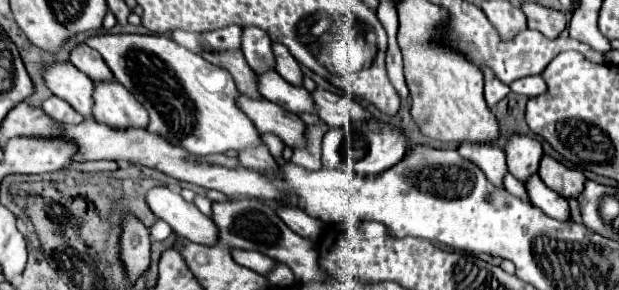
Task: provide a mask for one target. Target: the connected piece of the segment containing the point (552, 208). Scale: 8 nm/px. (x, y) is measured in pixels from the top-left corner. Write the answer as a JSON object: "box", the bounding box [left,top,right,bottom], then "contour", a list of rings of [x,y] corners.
{"box":[526,175,572,221],"contour":[[[532,175],[526,181],[526,191],[530,195],[532,205],[542,209],[548,217],[554,217],[558,221],[572,221],[568,201],[564,197],[560,197],[558,193],[554,193],[552,189],[548,189],[538,175]]]}

